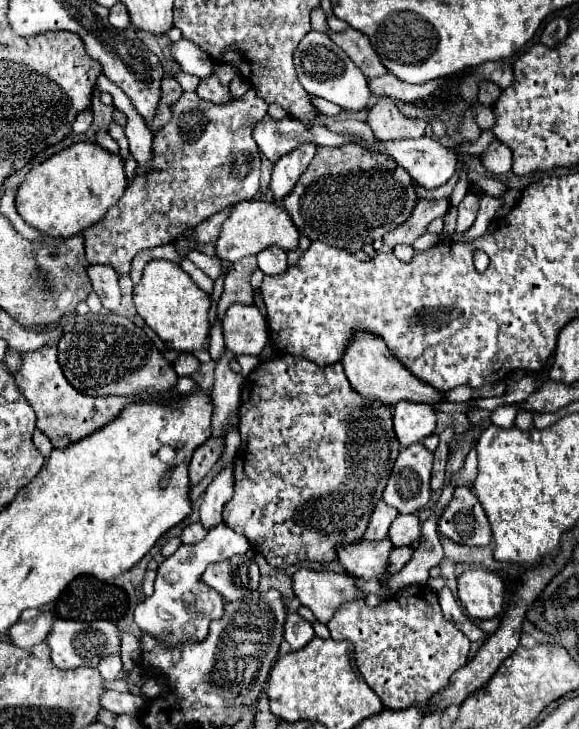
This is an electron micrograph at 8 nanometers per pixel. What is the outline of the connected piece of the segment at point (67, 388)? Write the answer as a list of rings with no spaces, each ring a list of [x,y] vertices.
[[[41,347],[37,351],[21,353],[21,367],[13,373],[13,379],[19,387],[19,391],[25,395],[29,405],[37,413],[37,429],[43,431],[55,449],[65,449],[91,433],[103,429],[107,423],[119,417],[119,413],[133,401],[147,399],[149,403],[173,403],[173,399],[179,399],[177,391],[163,393],[163,395],[145,395],[145,397],[87,397],[75,391],[57,361],[57,349],[55,347]]]

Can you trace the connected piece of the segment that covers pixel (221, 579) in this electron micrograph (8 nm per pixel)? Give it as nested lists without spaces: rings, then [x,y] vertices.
[[[233,555],[231,559],[209,565],[203,573],[203,581],[227,601],[237,601],[257,589],[259,569],[253,559],[245,559],[245,555]]]

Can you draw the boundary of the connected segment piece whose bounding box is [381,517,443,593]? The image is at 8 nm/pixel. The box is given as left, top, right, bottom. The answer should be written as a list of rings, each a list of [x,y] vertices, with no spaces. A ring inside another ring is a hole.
[[[429,517],[423,523],[421,543],[417,545],[413,559],[397,575],[389,575],[385,581],[381,581],[381,585],[385,585],[391,593],[413,585],[425,585],[429,579],[429,571],[441,563],[443,549],[437,537],[437,519],[439,517]]]

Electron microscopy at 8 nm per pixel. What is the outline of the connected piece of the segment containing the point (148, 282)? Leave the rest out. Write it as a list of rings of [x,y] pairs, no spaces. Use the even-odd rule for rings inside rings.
[[[149,261],[143,269],[143,277],[139,285],[133,289],[133,303],[137,315],[159,335],[159,339],[175,351],[195,353],[201,363],[209,363],[211,357],[207,353],[209,347],[209,307],[211,299],[205,291],[201,291],[193,279],[175,263],[169,261]]]

